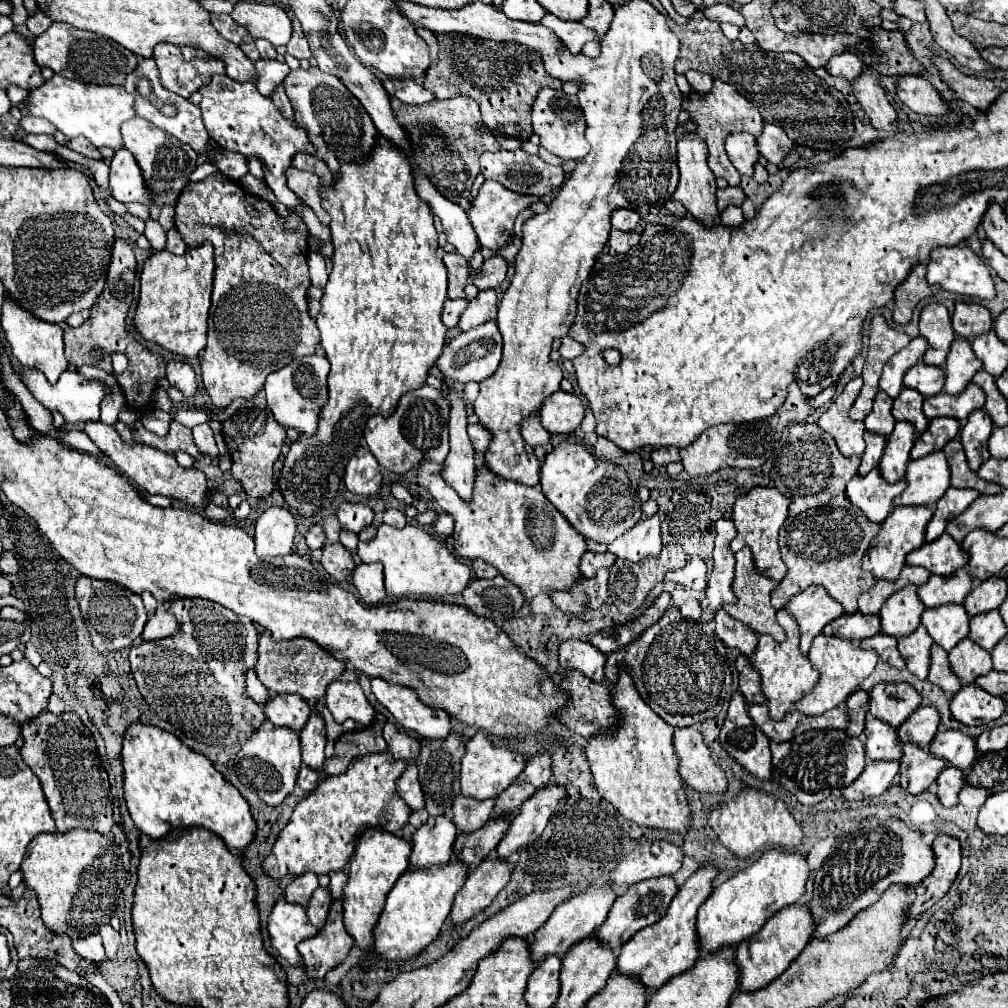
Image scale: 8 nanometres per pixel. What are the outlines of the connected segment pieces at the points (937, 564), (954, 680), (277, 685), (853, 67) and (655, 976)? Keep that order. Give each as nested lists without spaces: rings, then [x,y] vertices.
[[[944,533],[940,539],[924,543],[914,549],[914,553],[906,555],[906,563],[926,567],[934,575],[950,575],[968,563],[968,555],[958,541]]]
[[[936,643],[932,645],[932,665],[930,665],[928,681],[942,687],[948,695],[954,695],[962,687],[962,681],[954,675],[952,667],[950,667],[948,651],[944,651]]]
[[[264,631],[258,641],[258,661],[254,665],[258,679],[272,693],[296,693],[308,703],[318,703],[326,695],[326,687],[340,677],[346,669],[342,661],[334,659],[326,649],[318,647],[310,639],[290,639],[290,641],[272,641],[270,631]]]
[[[846,51],[846,53],[842,53],[842,55],[832,57],[830,63],[826,63],[824,69],[826,69],[832,77],[844,77],[844,79],[852,81],[858,73],[862,73],[862,67],[866,67],[866,63],[862,63],[858,55],[852,55],[852,53],[848,55],[848,51]]]
[[[706,863],[692,877],[688,877],[686,883],[678,889],[676,897],[672,899],[672,903],[668,907],[668,913],[658,923],[638,931],[620,949],[620,953],[618,953],[618,971],[626,973],[626,975],[640,977],[640,981],[650,991],[656,991],[658,987],[662,987],[674,975],[680,975],[682,971],[690,969],[700,957],[700,941],[698,941],[698,933],[696,933],[698,907],[712,893],[712,885],[714,885],[718,873],[720,873],[720,869],[716,865]]]

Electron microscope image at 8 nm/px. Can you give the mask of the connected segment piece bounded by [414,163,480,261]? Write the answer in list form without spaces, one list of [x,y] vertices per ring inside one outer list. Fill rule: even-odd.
[[[414,163],[416,169],[416,191],[418,195],[430,203],[432,213],[440,217],[442,225],[444,225],[444,233],[448,237],[448,243],[452,243],[456,247],[456,251],[470,261],[474,251],[480,247],[476,233],[468,221],[468,215],[462,207],[450,203],[448,199],[444,199],[442,195],[438,195],[438,191],[434,189],[434,185],[428,181],[426,175],[422,175],[418,171],[418,165]]]

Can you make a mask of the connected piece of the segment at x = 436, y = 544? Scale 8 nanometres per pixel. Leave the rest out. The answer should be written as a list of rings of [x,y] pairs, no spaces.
[[[380,525],[374,539],[358,543],[358,555],[362,563],[368,563],[368,559],[380,559],[384,565],[386,593],[392,597],[448,597],[462,593],[470,583],[470,567],[440,539],[414,525],[402,529]]]

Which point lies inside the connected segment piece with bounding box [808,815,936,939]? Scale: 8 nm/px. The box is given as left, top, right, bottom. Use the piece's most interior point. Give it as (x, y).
(877, 853)

